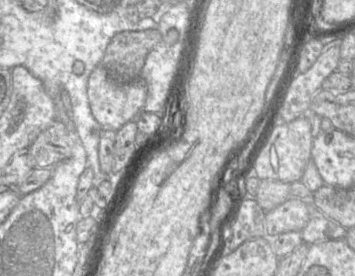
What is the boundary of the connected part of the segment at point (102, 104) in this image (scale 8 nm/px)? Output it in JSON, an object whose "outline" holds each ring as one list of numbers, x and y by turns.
{"outline":[[100,64,88,79,87,95,91,112,103,129,118,131,138,113,143,112,147,98,147,88,141,79,131,82,118,82]]}

